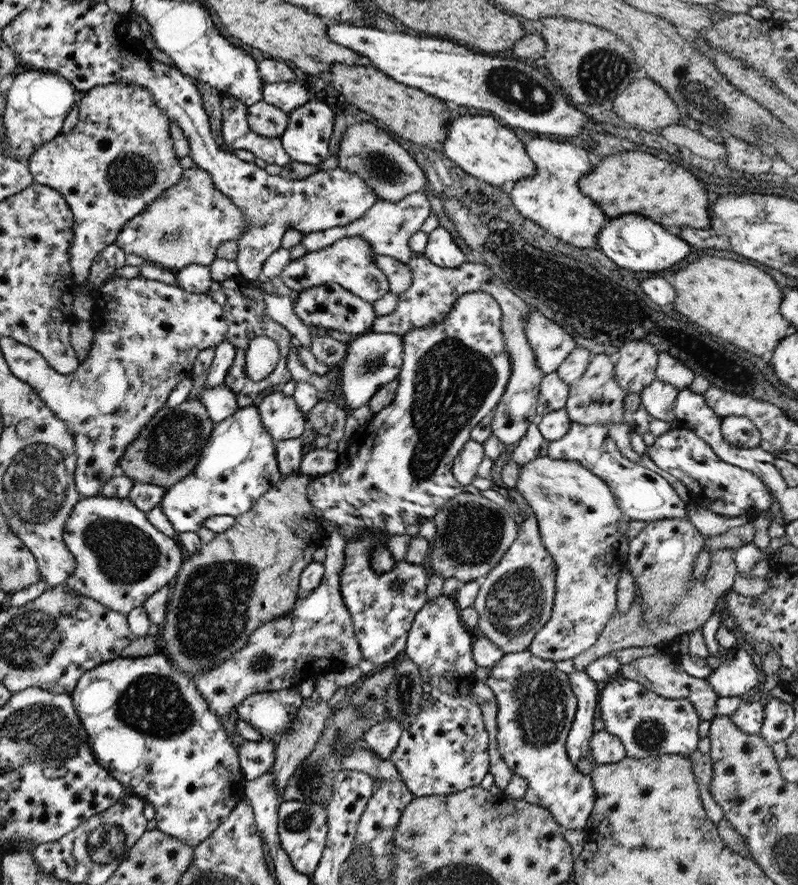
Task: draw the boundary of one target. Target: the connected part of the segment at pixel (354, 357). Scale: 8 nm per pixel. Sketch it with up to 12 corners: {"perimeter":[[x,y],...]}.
{"perimeter":[[367,331],[335,366],[347,408],[396,380],[401,335]]}

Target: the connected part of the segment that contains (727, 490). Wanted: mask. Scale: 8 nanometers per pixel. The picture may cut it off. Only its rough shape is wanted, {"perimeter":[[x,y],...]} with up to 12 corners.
{"perimeter":[[693,432],[646,447],[705,510],[753,516],[775,506],[758,476],[723,462]]}

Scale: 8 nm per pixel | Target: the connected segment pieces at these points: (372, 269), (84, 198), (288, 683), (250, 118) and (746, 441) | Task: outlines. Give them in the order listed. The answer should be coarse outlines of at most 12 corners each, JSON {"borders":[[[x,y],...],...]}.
{"borders":[[[345,236],[290,260],[299,293],[335,283],[372,303],[388,291],[367,240]],[[133,84],[83,92],[28,156],[72,213],[77,286],[183,171]],[[346,540],[291,611],[191,679],[217,718],[363,659],[339,593]],[[259,101],[246,108],[258,136],[278,138],[288,117]],[[724,416],[722,437],[737,448],[757,447],[760,434],[744,416]]]}

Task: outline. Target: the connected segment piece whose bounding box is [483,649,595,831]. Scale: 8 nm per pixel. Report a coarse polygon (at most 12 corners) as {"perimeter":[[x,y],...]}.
{"perimeter":[[527,649],[483,682],[522,799],[583,830],[595,797],[564,747],[568,675]]}

